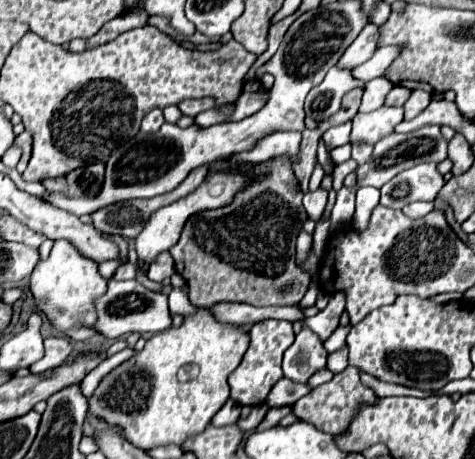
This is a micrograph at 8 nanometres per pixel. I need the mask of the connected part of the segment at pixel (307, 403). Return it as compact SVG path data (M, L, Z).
M348 366L344 372L334 374L334 378L332 378L330 382L312 388L304 398L300 398L300 400L294 404L294 414L296 414L300 420L318 426L322 432L340 434L340 432L346 430L348 422L352 420L352 416L356 414L356 408L358 408L362 402L366 402L366 404L376 402L376 394L374 394L368 386L364 386L364 384L360 382L358 368Z

